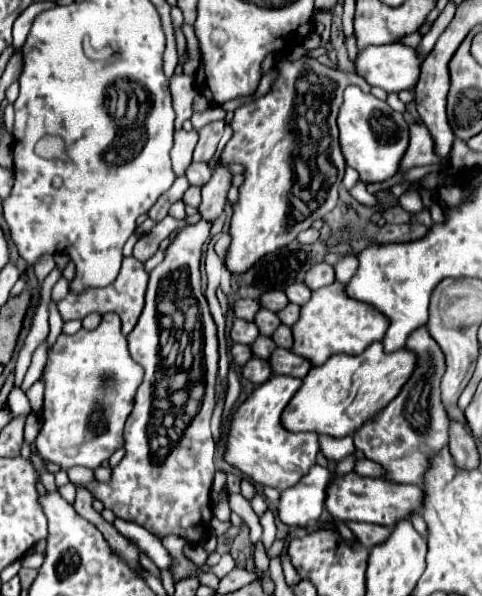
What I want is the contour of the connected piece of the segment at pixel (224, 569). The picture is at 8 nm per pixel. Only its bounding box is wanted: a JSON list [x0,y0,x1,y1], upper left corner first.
[200,555,236,579]

